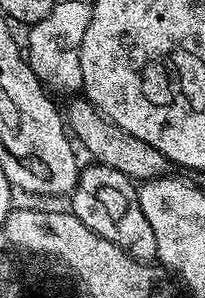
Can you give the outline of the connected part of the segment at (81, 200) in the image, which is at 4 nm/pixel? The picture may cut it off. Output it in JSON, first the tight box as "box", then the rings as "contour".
{"box":[70,164,156,263],"contour":[[[88,164],[76,175],[76,187],[70,195],[71,213],[86,224],[98,236],[110,240],[114,245],[122,247],[132,258],[140,262],[151,263],[156,258],[156,241],[154,228],[150,228],[150,220],[140,207],[138,186],[133,179],[127,178],[114,168],[106,168],[99,164]]]}

